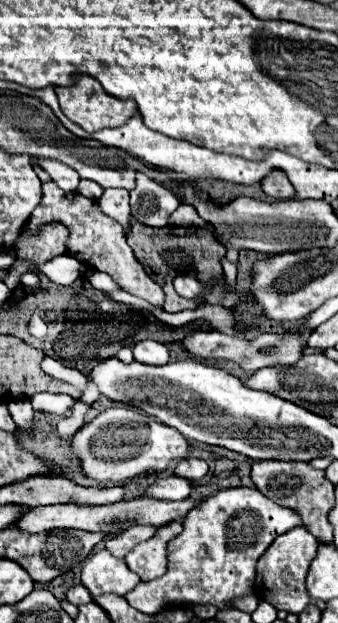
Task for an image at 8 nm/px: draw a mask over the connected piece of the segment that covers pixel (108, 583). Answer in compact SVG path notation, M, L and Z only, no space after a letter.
M99 550L85 562L81 582L91 596L107 594L107 590L111 594L125 596L137 586L139 576L127 568L125 560L111 556L107 550Z

